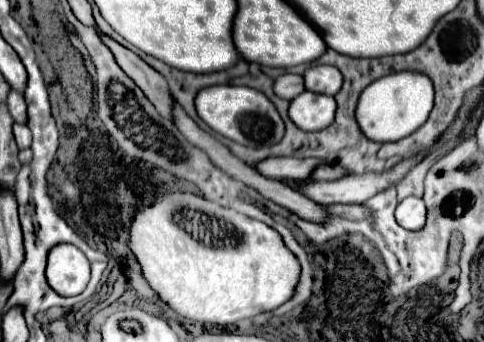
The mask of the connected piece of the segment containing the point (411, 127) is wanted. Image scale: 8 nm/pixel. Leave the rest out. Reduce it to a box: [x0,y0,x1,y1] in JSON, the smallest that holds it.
[357,71,435,141]

